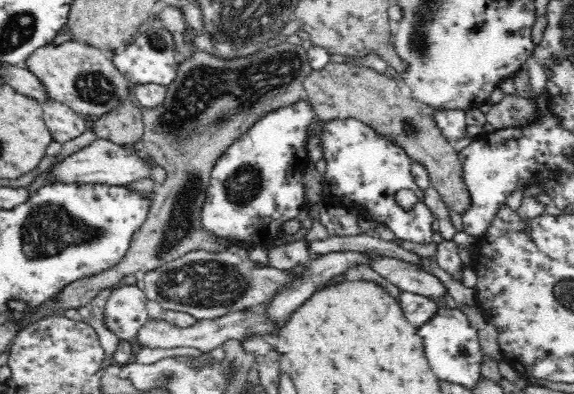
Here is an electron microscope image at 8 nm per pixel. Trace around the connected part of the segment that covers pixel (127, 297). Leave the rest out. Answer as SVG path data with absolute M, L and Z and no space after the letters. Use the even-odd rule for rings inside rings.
M137 285L111 288L104 309L107 328L121 341L134 342L141 327L150 319L146 303L146 294Z

